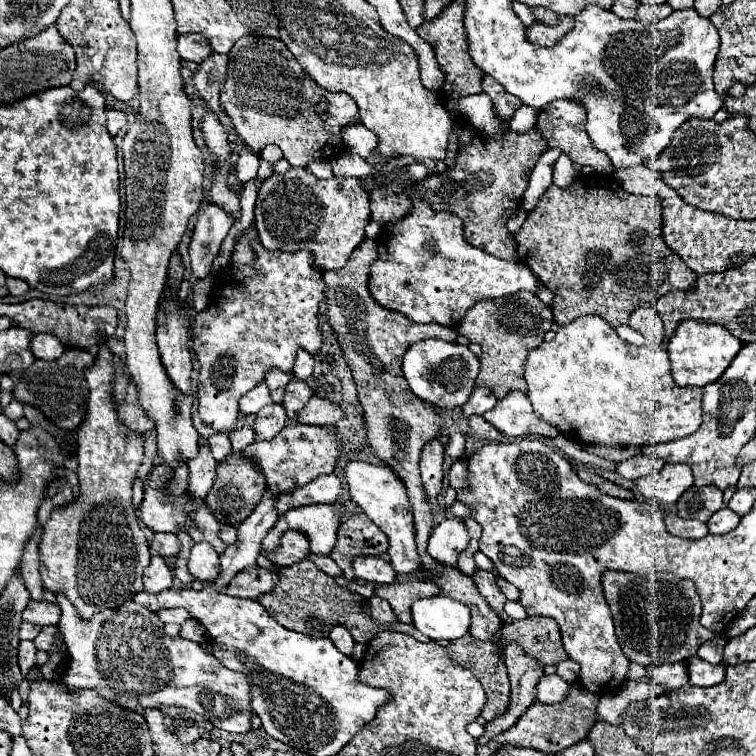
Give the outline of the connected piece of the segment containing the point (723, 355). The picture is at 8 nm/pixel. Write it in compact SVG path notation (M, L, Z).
M683 320L667 344L673 380L679 386L705 386L709 382L715 382L727 370L727 366L737 356L741 346L743 344L719 324Z

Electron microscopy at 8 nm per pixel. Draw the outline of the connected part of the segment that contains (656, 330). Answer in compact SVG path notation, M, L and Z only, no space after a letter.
M653 306L637 308L637 312L633 312L629 318L629 326L639 330L651 344L661 344L663 340L663 322Z

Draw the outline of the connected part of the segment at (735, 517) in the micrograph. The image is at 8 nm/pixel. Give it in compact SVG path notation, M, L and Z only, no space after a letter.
M721 508L707 522L709 534L727 534L729 530L733 530L739 524L739 520L741 520L739 514L735 514L729 508Z

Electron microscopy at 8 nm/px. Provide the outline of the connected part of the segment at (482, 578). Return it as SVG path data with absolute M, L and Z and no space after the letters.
M475 570L473 582L475 582L479 594L481 594L481 596L491 604L491 608L501 616L501 620L503 620L503 622L511 622L511 618L503 612L503 606L505 606L507 598L505 598L505 594L499 590L499 586L497 586L497 582L495 582L495 574L485 572L485 570Z

